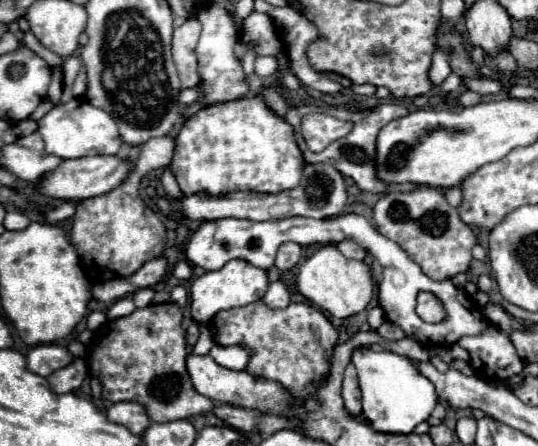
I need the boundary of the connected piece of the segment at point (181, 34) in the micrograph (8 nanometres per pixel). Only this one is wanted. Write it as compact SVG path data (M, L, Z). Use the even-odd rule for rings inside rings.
M189 18L183 26L173 32L173 62L181 80L181 88L193 88L199 84L197 72L197 38L201 34L201 24L197 18Z

